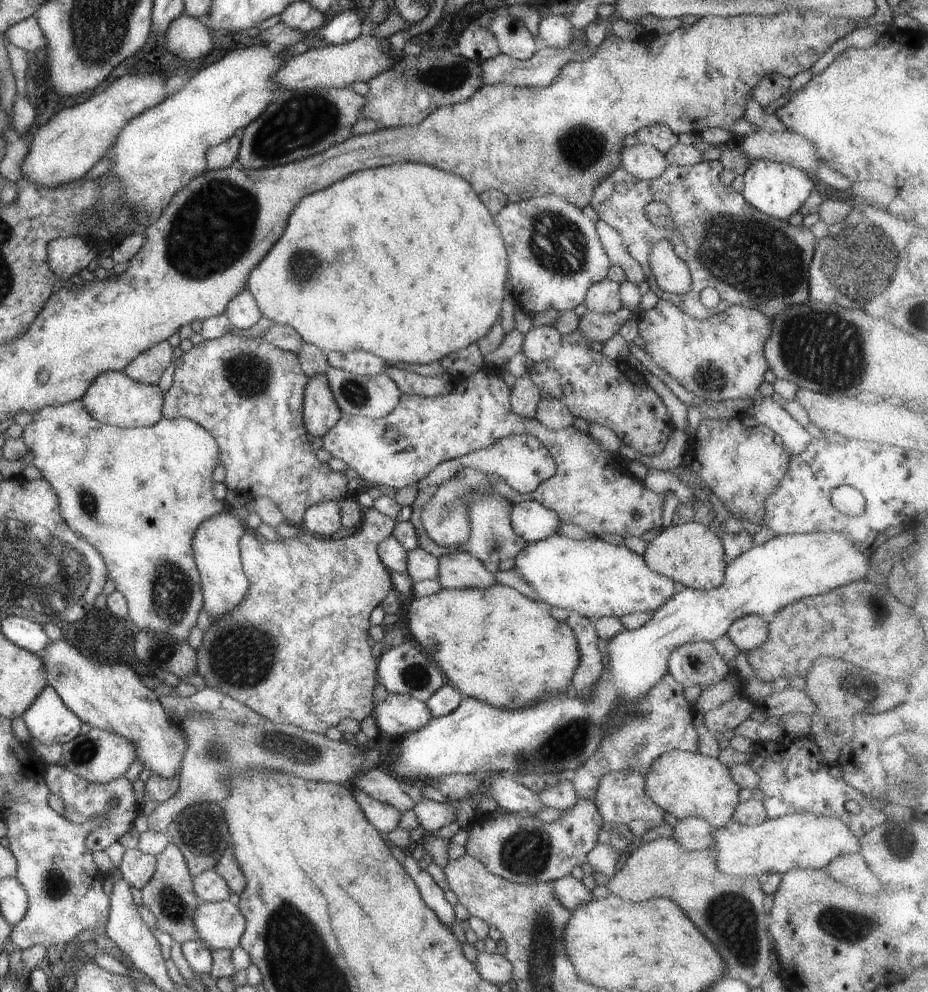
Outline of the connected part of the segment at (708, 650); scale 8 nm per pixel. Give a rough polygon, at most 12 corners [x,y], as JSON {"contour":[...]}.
{"contour":[[687,642],[666,668],[684,687],[717,684],[728,667],[710,642]]}

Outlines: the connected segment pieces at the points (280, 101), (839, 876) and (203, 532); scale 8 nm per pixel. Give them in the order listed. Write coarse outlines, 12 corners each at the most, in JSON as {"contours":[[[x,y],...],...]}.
{"contours":[[[284,89],[243,127],[241,169],[304,159],[352,136],[364,96]],[[859,853],[839,854],[821,870],[874,894],[883,888]],[[227,508],[203,520],[191,548],[201,605],[229,614],[247,594]]]}

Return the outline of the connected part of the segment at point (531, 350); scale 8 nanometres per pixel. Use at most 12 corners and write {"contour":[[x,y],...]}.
{"contour":[[551,326],[531,327],[521,352],[532,363],[556,355],[561,337]]}

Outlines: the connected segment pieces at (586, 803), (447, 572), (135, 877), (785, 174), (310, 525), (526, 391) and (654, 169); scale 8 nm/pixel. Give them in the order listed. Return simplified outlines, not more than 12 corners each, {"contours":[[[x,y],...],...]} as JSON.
{"contours":[[[591,798],[549,823],[499,810],[465,853],[528,885],[586,862],[604,820]],[[466,552],[437,562],[441,589],[483,589],[493,574]],[[126,849],[121,878],[140,889],[155,870],[156,858]],[[767,159],[749,161],[740,193],[786,220],[811,194],[812,175]],[[339,499],[307,507],[301,526],[319,537],[339,535]],[[528,374],[515,378],[510,408],[521,418],[535,418],[540,390]],[[637,143],[621,148],[620,167],[653,179],[668,164],[663,153]]]}

